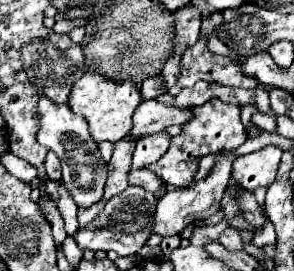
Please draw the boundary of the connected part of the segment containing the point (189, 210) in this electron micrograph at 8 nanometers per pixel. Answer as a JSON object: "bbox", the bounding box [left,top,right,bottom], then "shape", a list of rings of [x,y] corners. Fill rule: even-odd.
{"bbox":[154,151,236,237],"shape":[[[218,151],[214,167],[210,169],[210,173],[204,179],[200,179],[198,183],[194,183],[186,189],[170,189],[164,197],[160,197],[158,205],[156,205],[154,233],[160,233],[164,237],[178,235],[188,223],[200,223],[200,221],[206,221],[208,217],[212,217],[220,209],[220,199],[230,181],[230,169],[232,169],[234,159],[236,159],[236,155],[232,155],[230,151]]]}

